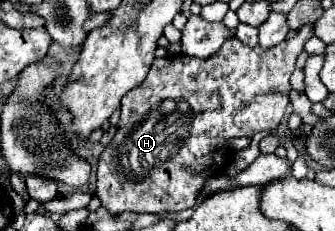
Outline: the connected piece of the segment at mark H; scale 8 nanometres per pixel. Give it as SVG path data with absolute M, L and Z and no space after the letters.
M305 25L293 39L285 39L271 49L251 49L237 37L231 37L221 45L219 53L209 59L197 59L183 53L155 59L145 81L121 99L117 133L99 157L95 195L99 197L101 205L111 215L121 215L125 211L167 213L191 209L207 179L225 171L230 151L227 146L229 139L253 137L259 131L269 131L279 125L289 105L289 77L305 41L311 35L313 27Z

